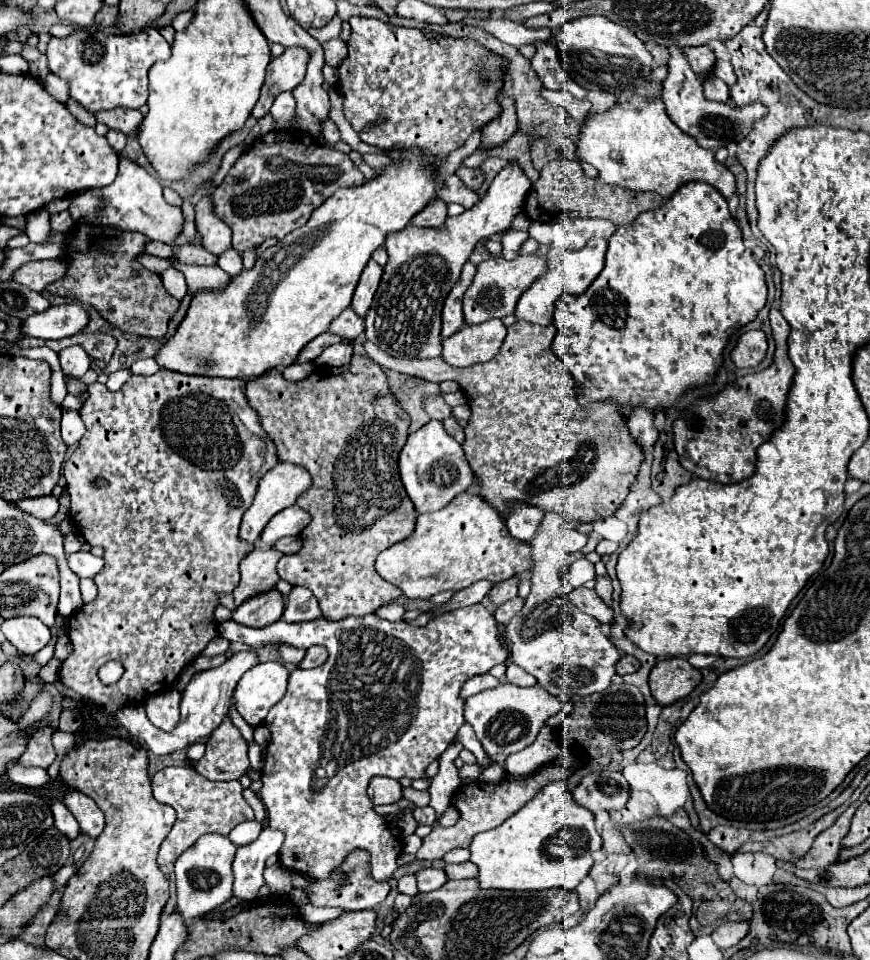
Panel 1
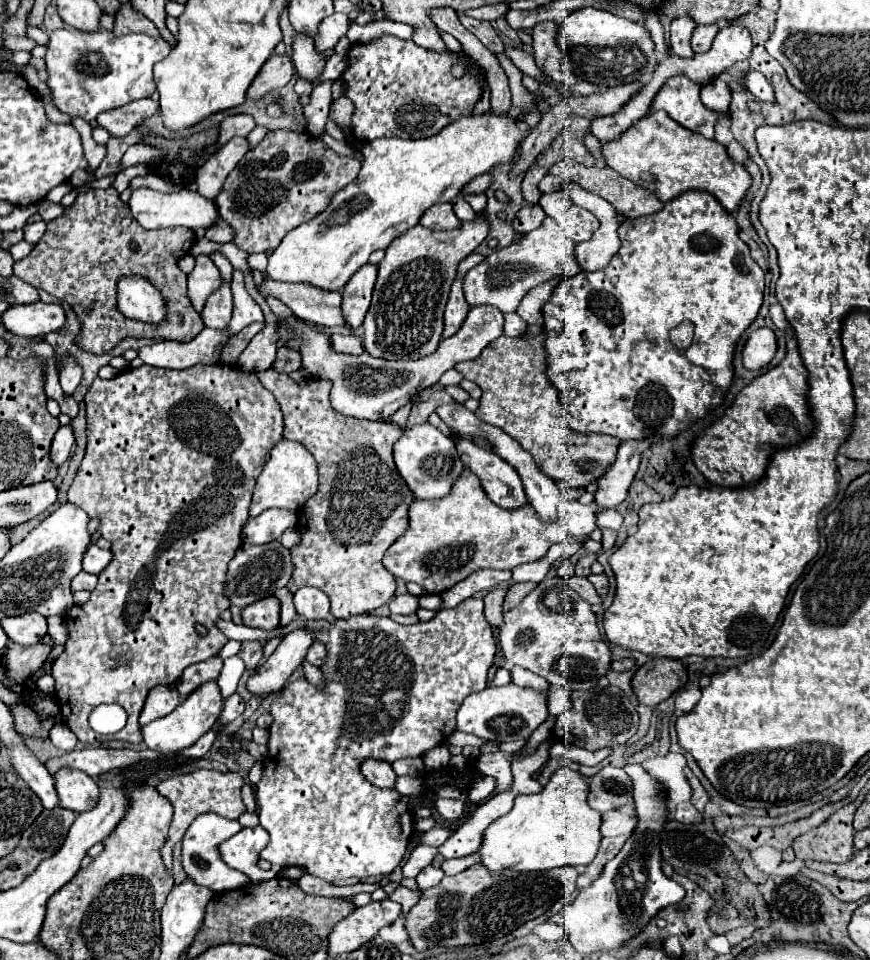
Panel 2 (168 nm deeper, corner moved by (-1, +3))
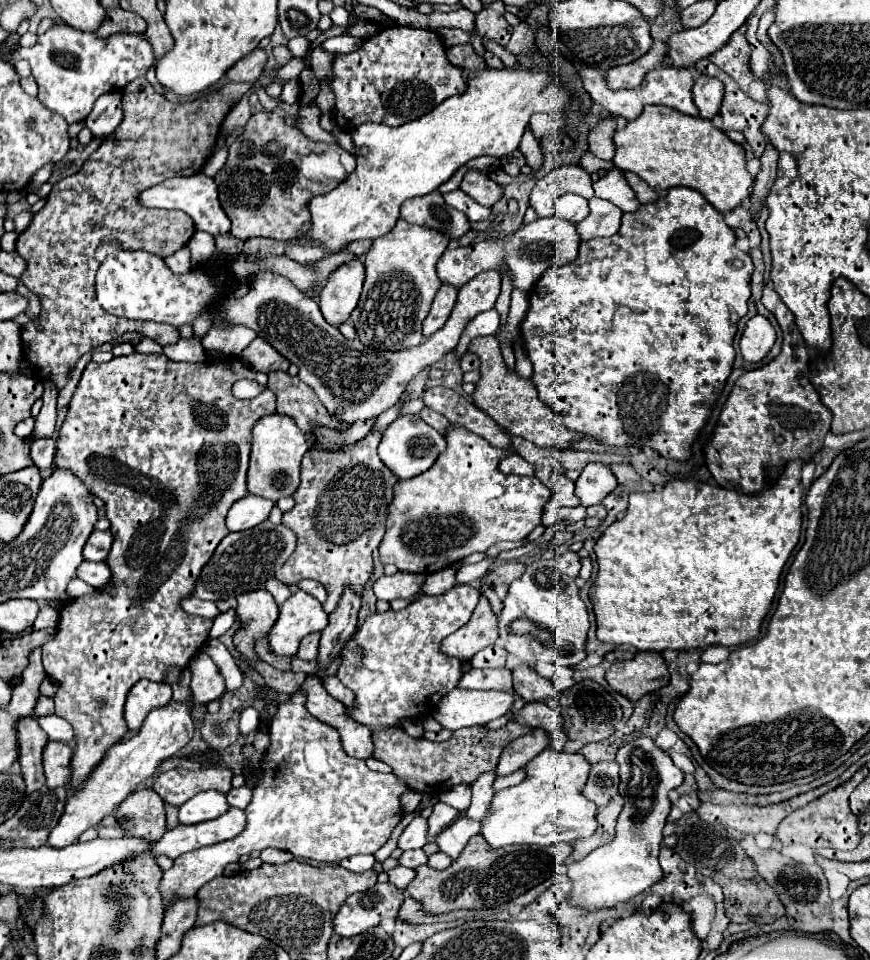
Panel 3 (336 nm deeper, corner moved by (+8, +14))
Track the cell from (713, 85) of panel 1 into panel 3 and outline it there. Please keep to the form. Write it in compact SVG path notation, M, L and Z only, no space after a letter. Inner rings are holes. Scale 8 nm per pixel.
M701 74L693 86L693 100L701 118L713 118L719 114L723 102L723 84L717 78Z

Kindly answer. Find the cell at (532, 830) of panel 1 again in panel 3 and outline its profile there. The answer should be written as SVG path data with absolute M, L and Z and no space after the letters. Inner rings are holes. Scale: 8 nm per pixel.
M545 748L539 752L525 770L525 780L517 786L503 788L493 796L491 816L483 822L481 834L491 848L507 844L555 844L573 842L577 838L591 836L597 828L597 806L581 794L581 788L589 776L589 762L583 754L557 752Z

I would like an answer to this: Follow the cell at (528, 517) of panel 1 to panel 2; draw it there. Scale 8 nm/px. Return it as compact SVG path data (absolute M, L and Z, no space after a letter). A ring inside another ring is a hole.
M458 439L456 449L464 465L480 479L480 485L490 501L508 511L520 509L528 503L518 471L504 459L492 451L476 447L470 439Z

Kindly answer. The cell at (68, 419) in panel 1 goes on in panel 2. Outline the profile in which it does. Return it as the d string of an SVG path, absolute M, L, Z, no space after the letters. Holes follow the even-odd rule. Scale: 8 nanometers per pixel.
M64 425L56 431L54 435L54 441L52 441L52 447L50 447L50 457L52 457L52 463L56 465L62 465L68 457L70 457L70 451L72 451L72 445L76 443L74 439L74 431L70 425Z

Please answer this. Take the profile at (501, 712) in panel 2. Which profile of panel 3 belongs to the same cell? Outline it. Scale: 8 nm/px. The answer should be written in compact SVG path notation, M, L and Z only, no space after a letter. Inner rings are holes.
M453 688L439 700L433 718L447 730L481 726L503 716L513 706L511 692Z

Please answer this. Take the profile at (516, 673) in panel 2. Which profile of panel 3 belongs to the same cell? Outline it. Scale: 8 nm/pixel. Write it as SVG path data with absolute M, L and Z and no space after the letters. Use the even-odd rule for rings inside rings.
M527 666L513 668L513 688L525 702L545 702L557 696L551 680L539 676Z

